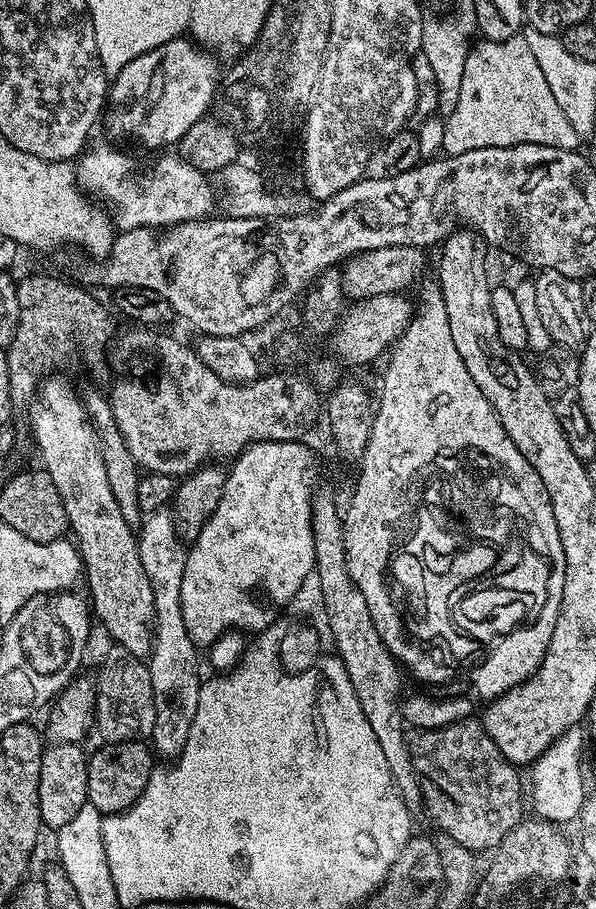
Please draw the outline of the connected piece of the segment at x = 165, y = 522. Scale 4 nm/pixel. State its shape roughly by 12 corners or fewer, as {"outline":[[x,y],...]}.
{"outline":[[171,511],[136,538],[154,590],[155,755],[186,746],[202,675],[182,622],[185,543]]}

